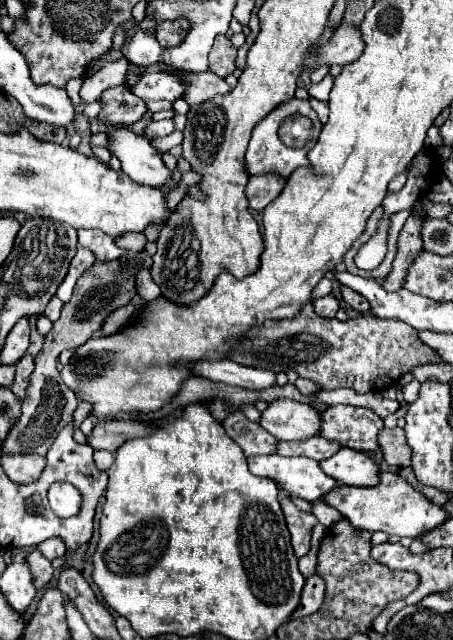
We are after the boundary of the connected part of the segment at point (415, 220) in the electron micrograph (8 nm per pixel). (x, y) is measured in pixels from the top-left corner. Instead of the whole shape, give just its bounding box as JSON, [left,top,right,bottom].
[382,216,423,292]

